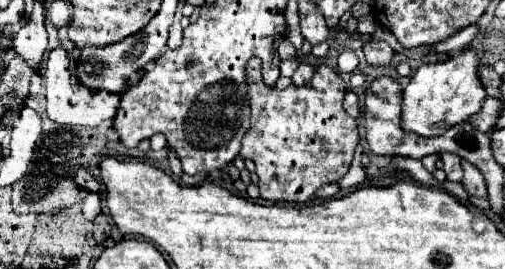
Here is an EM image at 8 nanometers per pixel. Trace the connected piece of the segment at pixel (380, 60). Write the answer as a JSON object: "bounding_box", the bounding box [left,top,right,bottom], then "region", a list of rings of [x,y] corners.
{"bounding_box":[362,40,396,66],"region":[[[368,40],[368,42],[364,42],[362,50],[364,50],[364,58],[370,66],[388,66],[388,64],[392,64],[394,54],[396,54],[382,40]]]}

